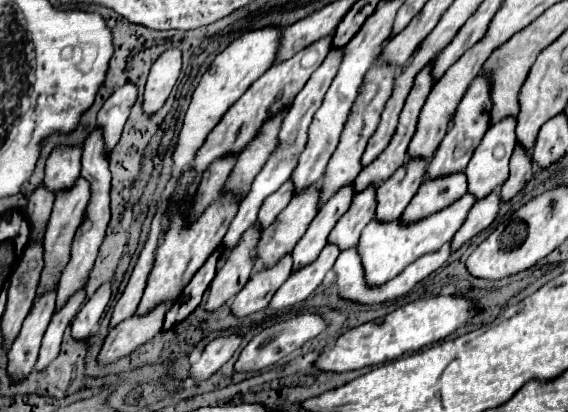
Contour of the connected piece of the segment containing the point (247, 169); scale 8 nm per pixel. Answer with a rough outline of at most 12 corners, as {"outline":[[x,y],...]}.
{"outline":[[282,116],[238,156],[228,190],[246,194],[278,144]]}

